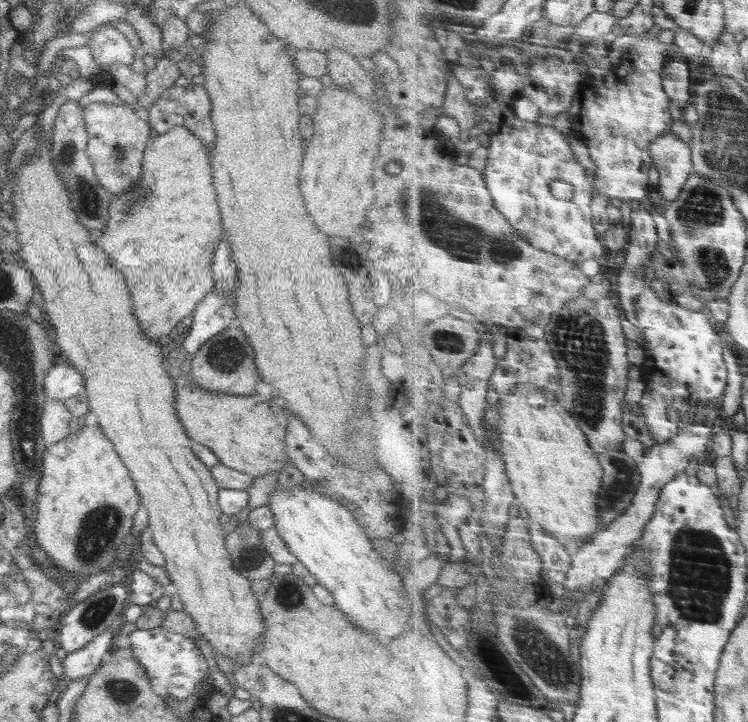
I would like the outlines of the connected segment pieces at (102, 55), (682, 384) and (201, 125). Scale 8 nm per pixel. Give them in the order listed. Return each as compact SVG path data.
M101 24L96 26L92 31L96 33L88 42L91 48L93 59L102 71L102 75L106 74L106 68L112 65L128 65L134 64L135 58L138 56L128 39L120 33L114 26Z
M641 207L632 214L632 242L630 242L630 252L626 258L626 268L621 268L618 278L613 280L615 289L619 292L622 308L625 309L626 318L632 321L636 326L639 326L645 333L647 338L648 348L648 364L650 358L654 362L652 372L654 372L654 380L660 382L650 382L652 392L645 391L641 401L642 411L646 415L646 424L650 428L650 432L656 438L656 444L668 444L670 440L678 438L681 434L680 426L676 426L670 418L668 418L668 406L677 404L674 398L682 398L688 396L690 404L698 404L698 402L710 402L710 400L718 400L724 396L726 388L728 388L728 364L724 360L724 346L726 344L718 344L721 334L714 330L714 322L710 322L710 318L704 312L694 312L690 308L680 306L678 302L670 302L670 300L660 300L660 296L648 286L644 284L644 270L640 270L642 266L646 266L652 258L652 252L658 248L660 244L660 236L658 236L658 226L654 222L654 216L648 212L646 208Z
M191 84L186 88L172 86L157 97L155 103L145 114L145 117L149 121L153 134L164 134L165 132L169 132L173 126L184 125L192 134L195 134L203 142L203 145L207 147L210 157L210 150L215 142L216 135L213 122L211 121L211 100L207 96L207 91L202 85Z

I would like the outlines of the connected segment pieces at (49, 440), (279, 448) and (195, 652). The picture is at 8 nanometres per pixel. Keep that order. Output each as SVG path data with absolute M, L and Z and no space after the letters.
M46 397L42 412L39 424L40 435L42 435L42 441L45 442L46 447L56 445L56 442L73 435L74 429L70 428L73 415L62 400Z
M181 346L163 360L165 370L174 381L177 415L192 442L208 447L224 466L254 478L268 472L278 476L282 468L294 465L286 455L288 417L282 401L276 396L266 398L257 392L253 395L231 395L204 390L195 383L192 359L193 356Z
M162 625L152 630L137 628L127 636L133 655L145 668L146 676L155 692L162 697L172 695L178 702L188 700L190 694L194 694L204 681L213 686L209 692L210 696L216 693L204 654L190 637L166 630Z

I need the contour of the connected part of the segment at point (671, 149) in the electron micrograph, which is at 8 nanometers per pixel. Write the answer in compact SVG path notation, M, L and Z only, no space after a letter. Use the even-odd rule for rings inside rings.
M670 131L651 142L651 155L661 174L658 190L667 202L674 202L695 170L691 144Z

